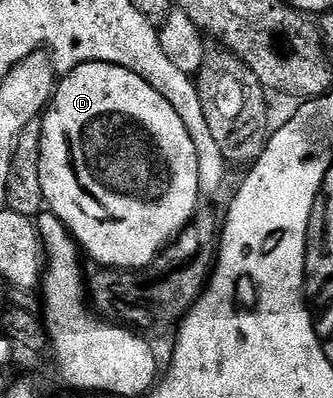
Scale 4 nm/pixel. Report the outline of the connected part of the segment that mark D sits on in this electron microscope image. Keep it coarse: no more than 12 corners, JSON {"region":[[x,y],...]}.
{"region":[[85,63],[42,114],[41,191],[96,266],[143,271],[200,208],[141,75]]}

